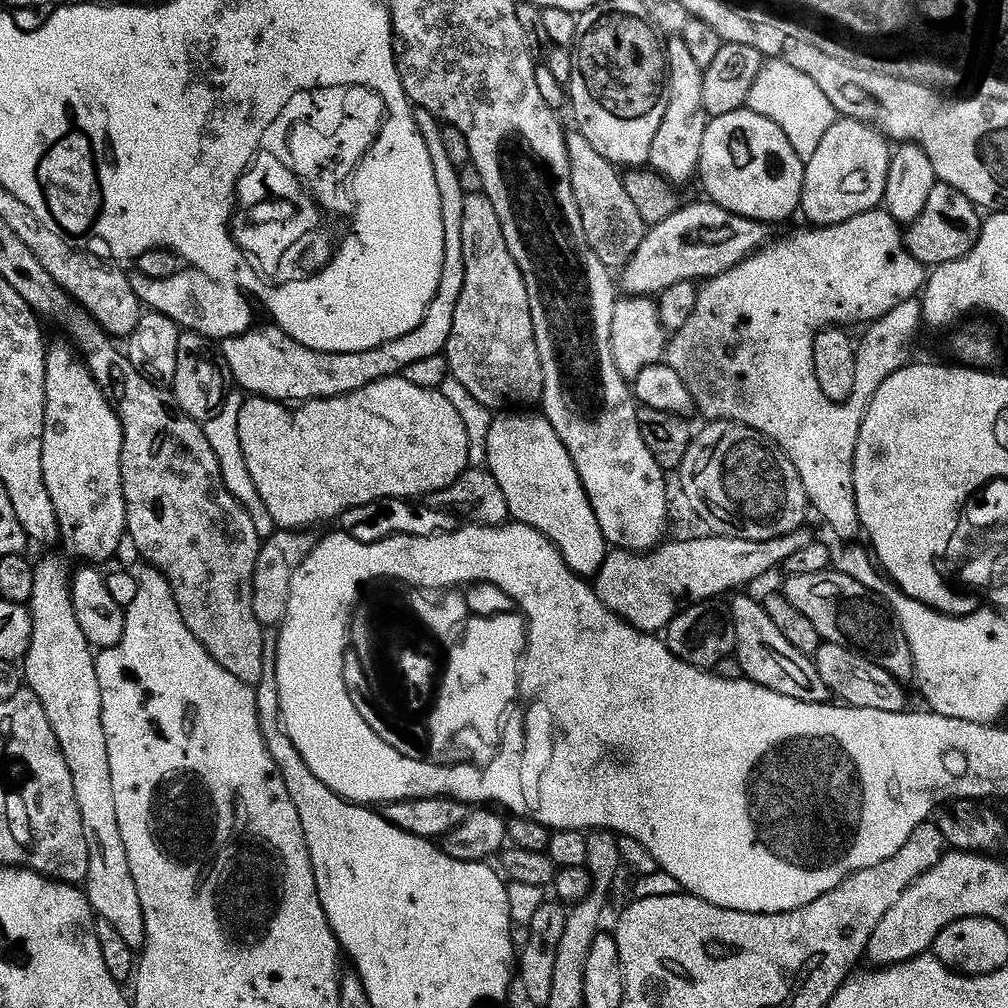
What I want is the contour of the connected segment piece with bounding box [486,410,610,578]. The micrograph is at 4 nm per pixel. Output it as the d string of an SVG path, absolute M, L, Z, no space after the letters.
M504 410L493 415L486 434L486 467L494 474L494 482L498 482L506 498L509 517L515 523L530 526L545 536L577 576L595 577L610 545L598 527L598 518L594 518L594 510L586 498L586 490L582 490L578 470L574 470L574 462L570 462L570 454L566 446L562 446L562 438L558 438L554 426L550 426L543 414L532 411L536 410Z

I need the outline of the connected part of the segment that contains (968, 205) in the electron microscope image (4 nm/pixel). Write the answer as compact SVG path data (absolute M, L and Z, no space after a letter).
M937 181L930 188L929 197L919 218L912 221L903 233L907 250L925 266L954 261L965 256L980 233L982 218L979 209L964 194L948 183Z

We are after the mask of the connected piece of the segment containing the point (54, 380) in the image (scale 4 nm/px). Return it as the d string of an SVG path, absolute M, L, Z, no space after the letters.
M47 345L44 353L46 378L44 379L44 429L42 430L42 478L54 502L54 514L60 527L59 543L72 556L81 556L84 562L112 560L118 550L118 542L126 534L126 502L122 494L122 426L110 402L94 382L90 370L78 358L73 345Z

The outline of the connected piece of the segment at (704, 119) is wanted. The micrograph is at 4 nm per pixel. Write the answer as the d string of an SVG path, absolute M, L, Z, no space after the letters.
M672 34L666 40L666 99L662 122L658 122L658 130L654 130L654 142L650 142L650 154L647 163L651 171L664 177L669 184L681 186L688 179L695 177L700 163L702 150L702 134L706 134L706 126L710 119L707 110L702 106L701 66L694 62L689 47L680 34Z

